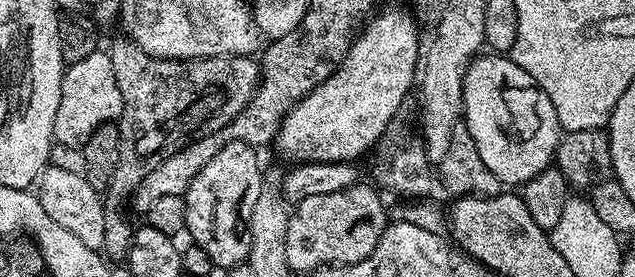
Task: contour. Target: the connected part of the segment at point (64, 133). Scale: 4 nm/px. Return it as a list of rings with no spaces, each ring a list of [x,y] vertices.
[[[99,51],[80,59],[80,63],[66,65],[60,83],[60,107],[56,107],[54,139],[59,146],[81,147],[96,131],[96,127],[117,122],[122,115],[120,87],[112,67],[116,61],[109,52]]]

